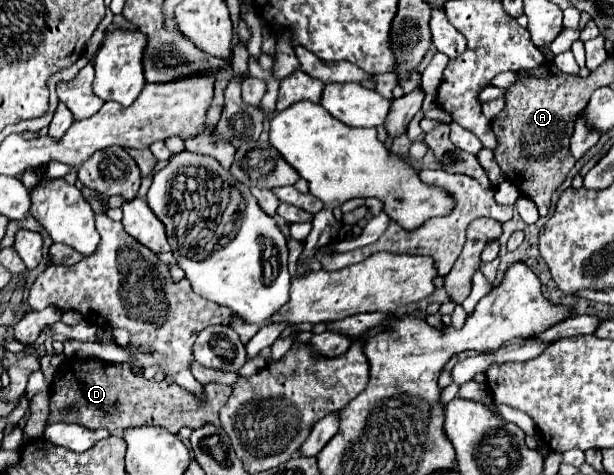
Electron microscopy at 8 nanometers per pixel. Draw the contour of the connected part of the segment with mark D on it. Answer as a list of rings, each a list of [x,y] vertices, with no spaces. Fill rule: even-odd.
[[[67,358],[55,372],[49,386],[49,422],[77,422],[85,428],[107,428],[109,432],[123,430],[129,426],[163,426],[165,430],[177,434],[183,426],[195,430],[203,424],[220,427],[219,410],[231,396],[229,384],[209,383],[205,386],[205,402],[191,396],[179,384],[167,380],[145,380],[137,376],[129,364],[107,364],[99,358]],[[75,404],[75,412],[67,414],[63,408]]]

